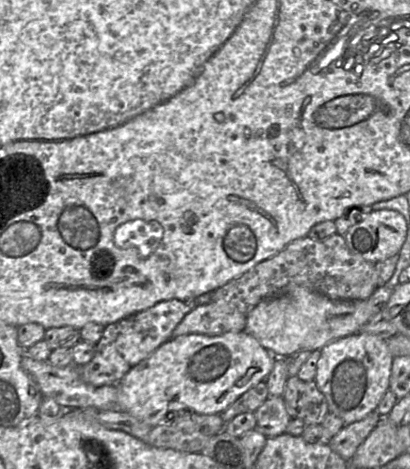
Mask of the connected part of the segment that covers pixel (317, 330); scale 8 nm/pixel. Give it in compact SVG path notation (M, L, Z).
M297 286L288 290L282 295L261 301L247 316L247 322L244 331L257 339L257 341L274 357L288 357L298 351L313 352L316 350L322 350L322 348L334 340L360 332L365 324L378 317L380 310L381 308L372 306L367 300L331 300L305 287Z

